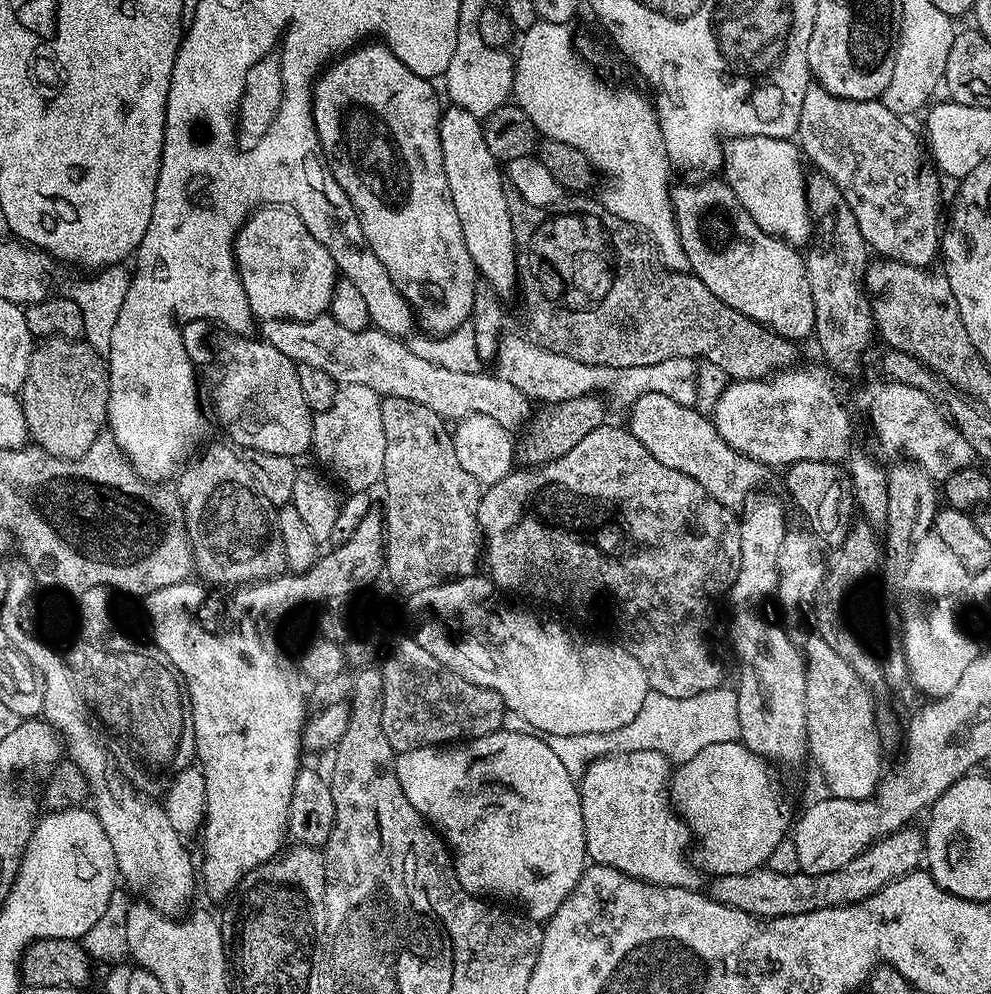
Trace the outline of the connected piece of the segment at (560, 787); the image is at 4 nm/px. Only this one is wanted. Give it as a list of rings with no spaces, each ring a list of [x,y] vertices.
[[[499,730],[451,746],[406,750],[397,755],[396,769],[402,794],[410,798],[410,806],[440,833],[456,865],[458,882],[462,882],[471,896],[497,896],[505,900],[500,902],[515,906],[537,922],[546,922],[556,913],[586,867],[584,823],[577,781],[566,772],[544,738],[532,732]]]

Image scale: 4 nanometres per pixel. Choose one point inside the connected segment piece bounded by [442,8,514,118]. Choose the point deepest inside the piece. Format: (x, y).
(480, 78)

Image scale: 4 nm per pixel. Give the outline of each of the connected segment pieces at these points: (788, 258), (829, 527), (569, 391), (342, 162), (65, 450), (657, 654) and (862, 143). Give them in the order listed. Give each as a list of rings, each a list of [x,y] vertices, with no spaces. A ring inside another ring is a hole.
[[[700,178],[697,184],[680,184],[671,189],[673,214],[676,216],[677,232],[681,236],[682,249],[686,250],[693,276],[727,306],[740,311],[750,320],[756,320],[765,328],[793,342],[801,342],[813,335],[814,294],[810,294],[810,278],[806,274],[804,256],[793,245],[770,235],[738,202],[734,190],[720,178]]]
[[[803,460],[787,465],[785,472],[788,473],[784,476],[784,484],[788,487],[788,492],[792,495],[797,510],[808,519],[809,526],[807,527],[825,545],[828,543],[832,546],[839,546],[846,538],[850,527],[848,511],[853,511],[854,508],[852,481],[849,480],[847,471],[839,463],[830,460],[826,462]]]
[[[521,336],[512,340],[508,348],[504,348],[504,374],[501,378],[512,376],[512,384],[518,386],[533,402],[544,400],[545,405],[562,402],[564,399],[578,398],[588,393],[604,394],[608,391],[612,400],[624,410],[631,409],[632,404],[646,393],[666,394],[687,408],[696,404],[698,394],[698,364],[685,356],[666,358],[666,362],[654,362],[654,366],[630,366],[629,368],[607,368],[594,366],[586,362],[578,362],[569,356],[551,352],[540,347],[531,339]]]
[[[365,42],[339,57],[331,66],[325,67],[317,75],[312,90],[312,117],[318,130],[320,145],[328,168],[334,174],[338,186],[346,190],[350,202],[360,219],[362,234],[366,242],[370,242],[370,250],[378,254],[378,262],[386,266],[386,274],[398,286],[402,298],[411,306],[419,327],[428,334],[443,334],[454,331],[456,327],[465,327],[469,323],[471,307],[474,306],[474,290],[478,281],[478,273],[470,258],[470,250],[466,250],[466,238],[462,238],[462,222],[458,222],[458,210],[454,210],[454,198],[450,198],[450,182],[446,178],[446,166],[442,162],[442,142],[440,141],[440,114],[442,103],[432,89],[433,81],[412,72],[383,42]]]
[[[83,339],[45,340],[32,353],[26,382],[18,399],[24,412],[31,443],[63,460],[80,460],[105,431],[108,422],[108,365]]]
[[[605,422],[598,426],[596,430],[591,430],[590,434],[582,439],[582,442],[578,443],[578,446],[575,446],[569,453],[563,454],[562,457],[557,460],[539,466],[528,466],[523,470],[525,472],[514,470],[506,478],[502,478],[498,482],[487,485],[480,494],[482,556],[486,561],[486,564],[488,560],[488,569],[486,569],[486,572],[487,575],[491,577],[493,585],[495,585],[497,589],[505,588],[508,592],[526,592],[532,596],[541,596],[542,599],[552,604],[562,604],[564,606],[573,604],[580,612],[600,612],[608,604],[608,624],[612,627],[613,634],[617,636],[613,637],[618,641],[621,648],[627,650],[634,658],[638,658],[638,662],[642,666],[642,670],[648,679],[649,689],[656,691],[658,694],[664,694],[671,698],[691,698],[696,694],[702,694],[704,691],[713,691],[716,688],[721,687],[721,685],[725,683],[724,668],[714,657],[712,657],[712,652],[708,649],[708,620],[704,615],[711,610],[715,596],[723,597],[738,578],[738,570],[740,569],[740,563],[742,562],[742,534],[740,533],[740,522],[737,513],[731,508],[724,508],[722,502],[710,498],[710,494],[706,494],[706,490],[702,490],[702,486],[698,486],[698,482],[694,482],[694,478],[690,478],[681,472],[675,472],[670,466],[662,466],[662,462],[658,462],[658,458],[654,458],[654,454],[650,454],[650,450],[646,450],[646,446],[642,446],[642,442],[638,442],[638,438],[634,438],[634,434],[628,431],[627,427],[620,425],[619,428],[618,425],[612,424],[612,422]]]
[[[812,82],[809,83],[806,96],[802,98],[802,118],[798,118],[796,136],[798,147],[806,157],[807,163],[815,171],[826,174],[826,178],[830,178],[830,182],[834,182],[834,186],[842,190],[842,198],[850,202],[854,210],[854,219],[858,221],[858,230],[862,230],[862,238],[866,238],[869,249],[877,257],[886,260],[897,260],[910,266],[928,268],[935,265],[932,264],[935,260],[937,263],[942,252],[942,236],[938,231],[942,224],[941,177],[935,171],[920,176],[922,142],[904,124],[907,123],[890,110],[886,110],[886,106],[880,100],[838,98]]]

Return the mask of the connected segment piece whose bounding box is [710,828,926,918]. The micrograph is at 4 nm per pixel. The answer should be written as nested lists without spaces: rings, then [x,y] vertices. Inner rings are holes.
[[[903,828],[889,836],[881,837],[865,848],[846,866],[829,874],[806,874],[799,870],[773,870],[767,866],[755,868],[746,874],[718,876],[711,881],[710,895],[734,910],[742,910],[751,916],[771,918],[774,916],[797,916],[814,910],[837,908],[844,904],[859,903],[897,880],[915,871],[923,861],[924,839],[921,831]]]

